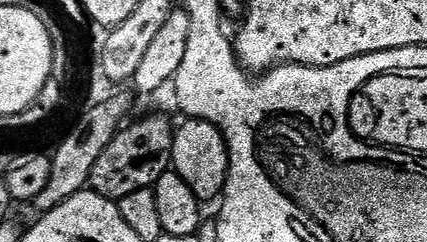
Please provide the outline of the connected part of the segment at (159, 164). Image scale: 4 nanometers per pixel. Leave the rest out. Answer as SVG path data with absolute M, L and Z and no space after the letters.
M150 116L140 124L132 124L123 127L118 136L112 138L108 150L96 158L96 166L92 166L90 175L89 191L115 202L128 198L128 194L136 190L153 188L156 181L172 168L176 128L174 124L170 125L169 118Z

